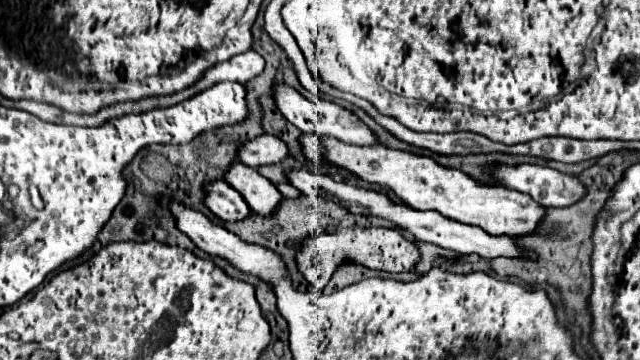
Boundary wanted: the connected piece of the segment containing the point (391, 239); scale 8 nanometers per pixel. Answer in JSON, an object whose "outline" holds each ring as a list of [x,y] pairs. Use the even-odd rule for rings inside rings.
{"outline":[[[351,226],[351,228],[335,228],[327,232],[315,232],[313,236],[305,238],[295,254],[297,268],[301,276],[315,288],[323,290],[331,280],[333,272],[345,264],[361,264],[371,270],[385,270],[385,272],[409,272],[419,262],[421,254],[413,242],[409,242],[399,230],[391,230],[385,226]]]}

